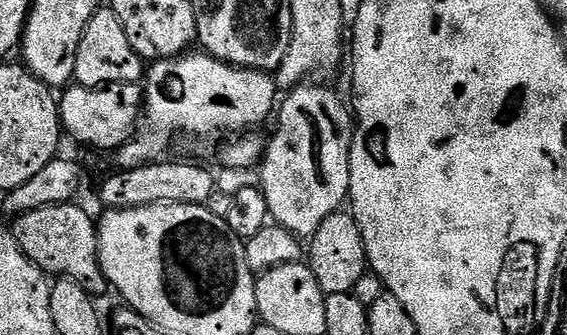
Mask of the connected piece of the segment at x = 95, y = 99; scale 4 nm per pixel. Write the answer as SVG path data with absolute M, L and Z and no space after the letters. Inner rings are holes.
M107 83L103 87L70 85L64 88L59 99L61 130L85 147L98 147L101 151L113 153L133 138L142 107L141 83Z

